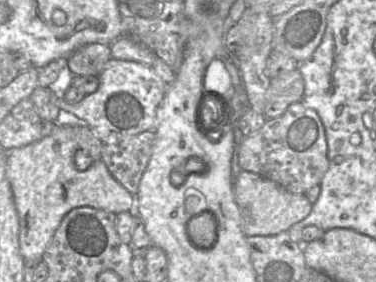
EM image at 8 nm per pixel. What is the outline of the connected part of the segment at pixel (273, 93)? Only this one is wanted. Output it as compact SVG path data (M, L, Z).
M298 70L285 72L270 79L265 117L279 117L291 104L300 102L303 94L304 80Z

